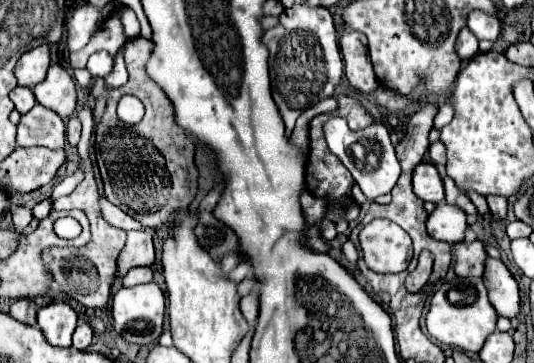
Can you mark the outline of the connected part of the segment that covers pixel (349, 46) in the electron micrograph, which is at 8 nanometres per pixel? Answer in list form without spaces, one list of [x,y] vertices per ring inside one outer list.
[[[344,29],[340,49],[344,59],[344,73],[350,79],[350,85],[360,93],[372,93],[380,85],[380,81],[376,79],[368,57],[366,37],[352,29]]]

